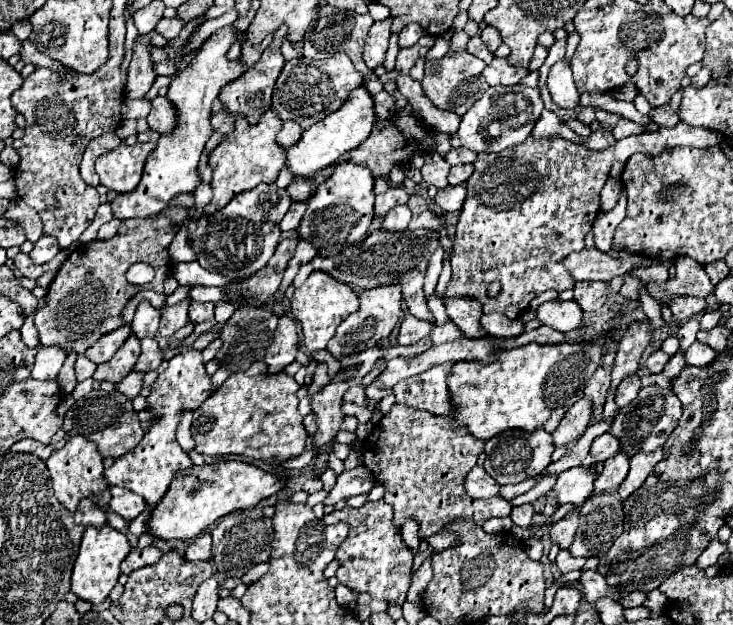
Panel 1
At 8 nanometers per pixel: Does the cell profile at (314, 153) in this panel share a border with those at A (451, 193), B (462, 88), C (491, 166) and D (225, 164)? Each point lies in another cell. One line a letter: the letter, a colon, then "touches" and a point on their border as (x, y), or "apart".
A: apart
B: apart
C: apart
D: touches (285, 157)

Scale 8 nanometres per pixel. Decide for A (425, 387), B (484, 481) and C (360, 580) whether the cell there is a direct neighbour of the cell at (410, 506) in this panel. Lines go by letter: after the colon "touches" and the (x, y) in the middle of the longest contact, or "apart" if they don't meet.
A: touches (423, 410)
B: touches (471, 495)
C: touches (393, 513)

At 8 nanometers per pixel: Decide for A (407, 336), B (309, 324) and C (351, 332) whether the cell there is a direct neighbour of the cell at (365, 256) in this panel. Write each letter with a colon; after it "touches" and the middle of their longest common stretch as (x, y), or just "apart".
A: touches (420, 318)
B: touches (333, 277)
C: touches (388, 284)

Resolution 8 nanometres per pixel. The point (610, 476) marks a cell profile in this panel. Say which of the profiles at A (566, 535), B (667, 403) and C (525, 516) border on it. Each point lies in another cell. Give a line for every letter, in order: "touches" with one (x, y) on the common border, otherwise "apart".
A: apart
B: touches (625, 454)
C: apart

